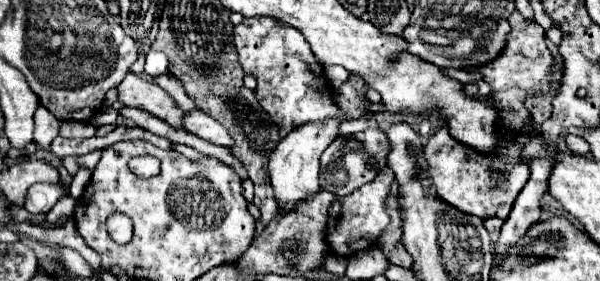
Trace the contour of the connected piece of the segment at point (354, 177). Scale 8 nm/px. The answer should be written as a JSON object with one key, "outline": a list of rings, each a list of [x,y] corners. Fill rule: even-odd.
{"outline":[[[380,130],[362,132],[362,140],[336,138],[322,156],[322,170],[320,170],[322,190],[328,190],[328,192],[332,192],[336,196],[352,194],[352,190],[358,190],[366,182],[374,180],[374,176],[386,166],[388,154],[390,154],[390,142],[388,142],[388,136],[384,132],[380,132]],[[356,144],[362,144],[362,148],[354,150]]]}

